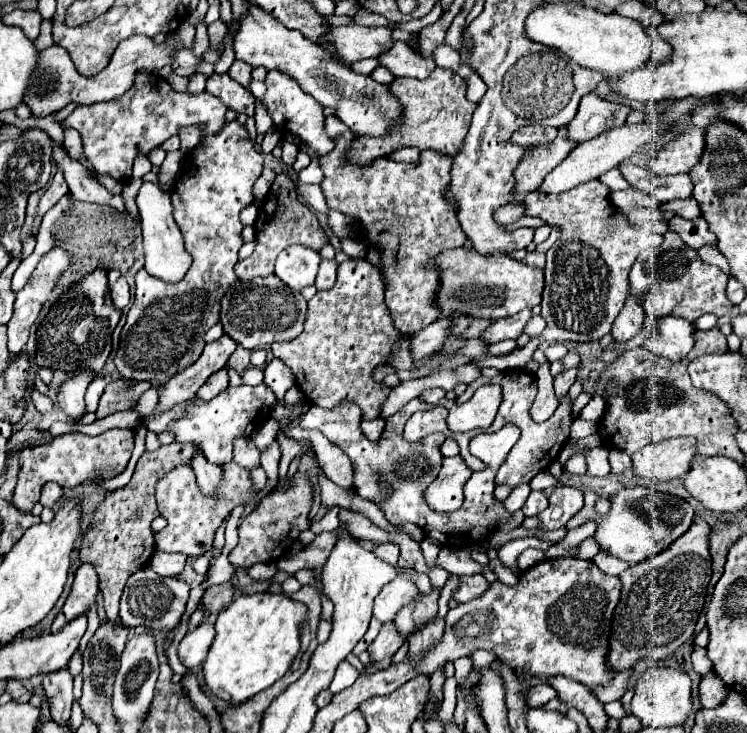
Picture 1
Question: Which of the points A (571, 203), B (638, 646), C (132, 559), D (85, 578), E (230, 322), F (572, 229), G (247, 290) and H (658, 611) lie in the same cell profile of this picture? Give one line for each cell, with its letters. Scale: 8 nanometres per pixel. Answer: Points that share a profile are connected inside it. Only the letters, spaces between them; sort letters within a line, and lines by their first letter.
A F
B H
C
D
E G

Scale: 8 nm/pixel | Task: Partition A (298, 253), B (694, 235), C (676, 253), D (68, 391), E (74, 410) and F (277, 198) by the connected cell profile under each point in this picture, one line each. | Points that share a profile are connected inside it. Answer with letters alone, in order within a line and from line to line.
A
B
C
D E
F

